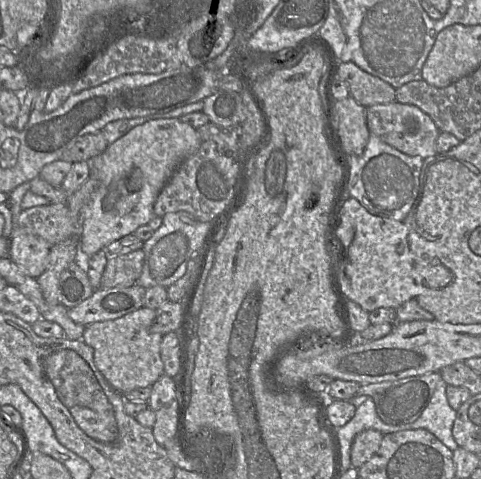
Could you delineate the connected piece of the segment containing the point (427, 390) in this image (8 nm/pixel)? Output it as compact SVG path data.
M432 372L399 380L360 385L355 396L371 397L379 418L386 424L399 426L413 423L419 418L440 381L444 381L440 373Z

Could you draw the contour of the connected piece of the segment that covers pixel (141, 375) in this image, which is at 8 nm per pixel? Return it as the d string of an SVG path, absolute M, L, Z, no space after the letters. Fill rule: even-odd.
M147 307L120 318L95 322L85 327L82 341L93 349L94 364L105 380L124 395L134 389L151 387L163 374L161 342L164 335L150 332L156 311Z

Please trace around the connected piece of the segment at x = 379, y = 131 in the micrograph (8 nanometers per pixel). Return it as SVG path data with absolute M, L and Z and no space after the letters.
M397 101L366 107L366 122L370 134L409 156L423 159L437 154L436 140L440 134L433 120L417 106Z

